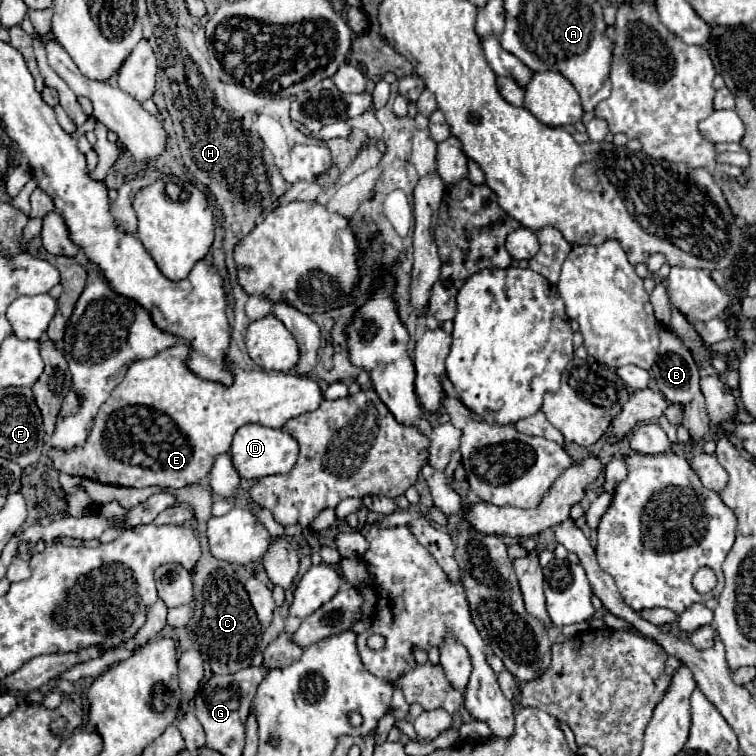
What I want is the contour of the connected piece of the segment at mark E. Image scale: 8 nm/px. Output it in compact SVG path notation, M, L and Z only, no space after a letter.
M180 339L174 347L160 351L156 357L134 361L128 367L124 381L110 393L110 397L100 407L86 445L70 453L48 451L50 467L58 469L60 473L80 475L108 485L134 487L134 489L140 487L182 489L186 485L200 483L210 475L216 455L224 455L230 451L232 437L240 427L248 423L260 423L264 427L282 429L288 419L294 419L296 415L308 411L316 411L316 407L320 407L320 403L324 401L318 381L310 379L308 375L296 375L296 373L268 375L262 369L244 371L234 361L228 363L230 373L234 377L232 385L222 385L218 381L202 379L196 373L192 373L190 367L186 365L190 351L192 349L188 347L188 341Z

